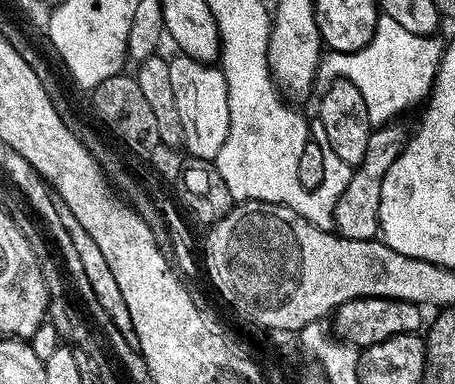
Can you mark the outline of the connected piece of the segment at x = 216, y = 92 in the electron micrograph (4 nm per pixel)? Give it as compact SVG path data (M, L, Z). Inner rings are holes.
M177 56L169 60L168 67L180 119L190 135L198 135L199 149L214 157L229 133L228 86L224 72L217 66L204 64L188 56Z

